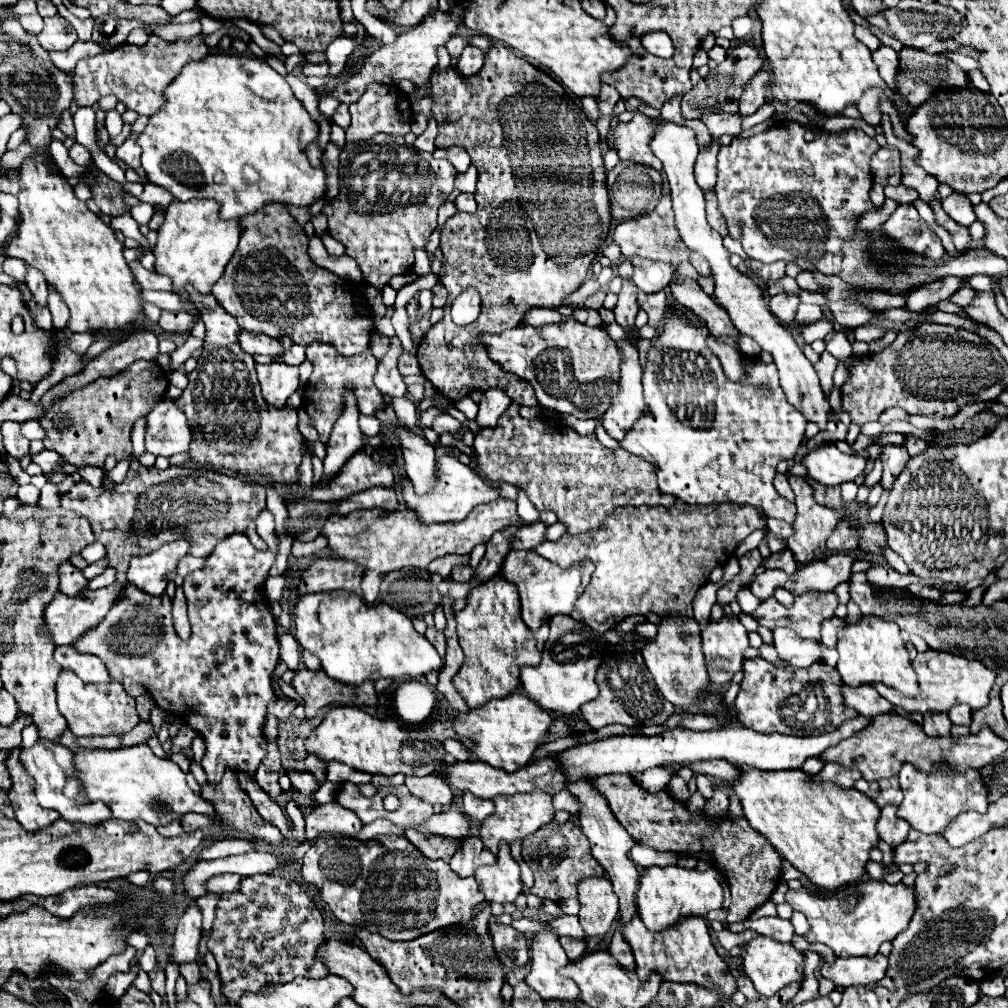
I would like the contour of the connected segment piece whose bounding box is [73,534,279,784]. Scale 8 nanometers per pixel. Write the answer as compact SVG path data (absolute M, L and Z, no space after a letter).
M233 534L221 540L211 556L207 558L205 568L189 574L183 582L183 590L189 604L191 620L191 638L181 640L173 628L173 602L167 594L149 596L133 584L125 584L121 596L113 602L107 616L91 630L73 642L77 652L89 652L103 660L111 678L123 680L125 676L143 684L151 694L153 702L167 714L175 716L181 724L189 724L205 740L205 756L201 766L207 774L209 784L219 784L225 770L231 770L235 776L247 774L255 780L255 770L267 754L267 740L263 734L267 720L267 704L275 700L271 686L271 674L279 662L279 640L275 616L271 614L269 600L263 594L265 580L269 578L269 568L273 566L275 556L259 552L247 536Z

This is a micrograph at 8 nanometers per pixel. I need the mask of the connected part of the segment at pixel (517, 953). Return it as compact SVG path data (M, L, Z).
M491 922L491 938L493 946L499 954L501 964L505 968L523 968L527 966L529 958L529 940L517 932L513 926L505 926L501 922Z

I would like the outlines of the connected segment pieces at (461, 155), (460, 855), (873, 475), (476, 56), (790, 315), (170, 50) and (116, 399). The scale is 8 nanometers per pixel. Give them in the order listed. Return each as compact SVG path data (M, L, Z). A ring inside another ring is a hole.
M453 146L453 148L447 148L447 150L439 152L439 154L441 154L441 158L449 160L457 172L465 172L465 170L471 166L469 154L467 154L463 148L457 148L457 146Z
M477 836L463 838L463 844L465 848L461 848L461 852L457 852L457 856L453 856L453 860L449 862L451 870L461 878L473 876L475 868L479 866L491 866L497 862L497 858L489 852L489 848L485 848L485 844L481 844Z
M880 456L875 460L874 467L867 476L868 477L864 480L864 484L870 489L880 481L882 476L882 462Z
M467 46L465 52L459 56L459 62L455 64L455 70L461 74L461 76L473 76L479 72L483 64L483 52L475 46Z
M777 294L777 296L771 296L771 300L769 300L771 312L783 324L791 324L793 322L797 306L799 306L799 298L793 296L793 294Z
M203 16L201 18L203 32L193 38L179 38L175 42L167 42L157 34L151 34L147 44L133 46L133 44L121 44L109 52L101 52L93 58L79 60L73 70L73 92L79 106L93 106L101 96L115 94L119 100L125 102L127 108L137 110L139 114L153 116L165 100L165 88L171 84L171 80L183 70L185 64L205 60L209 56L209 46L205 44L205 38L218 31L222 27L222 21Z
M137 360L123 372L109 378L97 378L81 390L69 392L57 400L49 412L39 420L47 432L43 444L47 450L55 450L65 462L81 466L103 466L107 456L125 460L131 454L131 426L139 416L145 416L167 394L167 374L157 362ZM109 424L117 430L117 438L109 438Z

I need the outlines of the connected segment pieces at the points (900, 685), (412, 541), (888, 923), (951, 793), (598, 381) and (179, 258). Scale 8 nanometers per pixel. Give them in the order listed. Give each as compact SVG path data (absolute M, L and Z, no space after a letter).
M863 616L859 624L847 626L845 632L841 632L841 636L837 640L837 652L839 652L837 670L839 670L845 686L857 688L863 684L881 682L907 696L919 694L917 674L911 668L911 662L909 662L909 656L907 656L907 650L901 640L901 632L899 632L897 624L877 618L877 616Z
M503 498L495 500L493 504L473 508L473 512L469 512L469 516L459 524L421 524L419 530L411 530L411 510L407 508L393 512L393 516L377 516L377 508L353 512L349 516L331 514L321 534L327 538L327 550L331 550L333 556L365 568L361 590L365 602L373 604L377 602L379 582L387 572L401 568L425 570L435 558L445 554L469 554L477 544L487 542L497 530L503 530L511 524L521 526L523 522L515 512L515 502Z
M867 880L841 892L833 892L829 898L814 896L803 889L789 890L787 903L808 919L811 930L807 932L807 940L833 948L835 956L875 956L885 940L893 940L901 930L907 928L915 908L913 888L907 888L901 882L891 886L887 882Z
M903 764L899 772L899 782L903 788L903 802L897 808L897 816L907 820L915 830L923 834L941 834L961 812L975 810L985 814L989 808L989 790L983 784L983 778L977 770L957 776L945 772L937 772L929 776L917 772L911 764Z
M567 318L563 326L513 328L501 334L481 334L481 344L503 368L533 384L543 408L577 418L599 418L619 392L619 350L603 326L587 326Z
M189 200L173 202L167 208L165 222L159 228L159 240L153 248L157 274L169 276L173 290L179 292L187 286L193 286L201 294L209 294L213 284L221 278L225 264L233 256L239 242L239 220L219 220L219 206L213 200Z

